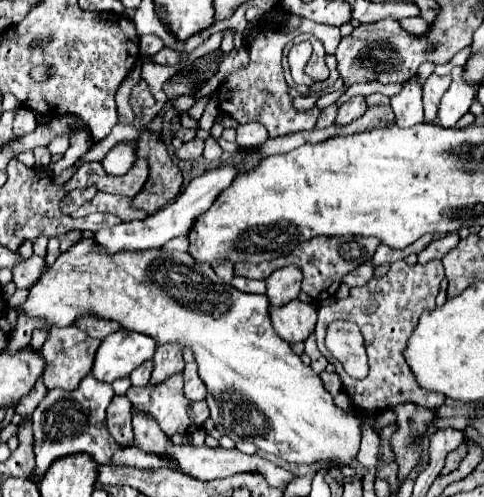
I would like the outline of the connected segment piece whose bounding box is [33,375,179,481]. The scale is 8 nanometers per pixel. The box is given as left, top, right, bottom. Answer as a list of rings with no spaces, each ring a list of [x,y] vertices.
[[[87,375],[81,383],[79,389],[73,393],[63,393],[63,391],[49,391],[47,397],[39,403],[39,407],[33,411],[33,435],[35,435],[35,459],[37,467],[33,471],[33,479],[39,481],[47,467],[65,455],[71,453],[91,453],[95,461],[101,465],[121,465],[121,467],[135,467],[143,471],[157,471],[157,469],[171,469],[179,471],[177,461],[162,458],[153,453],[145,453],[141,449],[125,449],[115,443],[115,439],[109,435],[105,427],[105,411],[115,397],[111,383],[99,381],[93,375]]]

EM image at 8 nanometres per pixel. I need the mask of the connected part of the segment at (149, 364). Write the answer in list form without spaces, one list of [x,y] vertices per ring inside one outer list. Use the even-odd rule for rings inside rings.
[[[145,361],[143,365],[139,365],[133,373],[131,373],[131,383],[133,385],[147,385],[151,381],[151,371],[153,371],[153,361]]]

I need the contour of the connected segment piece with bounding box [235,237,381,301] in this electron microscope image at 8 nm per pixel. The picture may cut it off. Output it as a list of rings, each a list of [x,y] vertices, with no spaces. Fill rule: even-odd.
[[[313,237],[311,241],[305,241],[303,245],[299,245],[299,249],[295,249],[289,257],[281,257],[275,261],[265,261],[259,265],[243,265],[239,263],[235,267],[235,275],[243,275],[243,277],[251,277],[251,279],[267,279],[271,275],[271,271],[283,267],[283,265],[297,265],[303,269],[303,291],[313,299],[313,301],[327,301],[331,297],[335,297],[341,279],[351,273],[353,269],[357,269],[359,265],[367,263],[377,245],[381,241],[375,237]]]

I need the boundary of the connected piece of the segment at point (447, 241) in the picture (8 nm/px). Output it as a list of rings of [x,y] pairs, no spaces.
[[[457,233],[439,237],[423,253],[419,253],[419,263],[429,263],[431,259],[443,259],[443,255],[447,255],[451,249],[455,249],[455,245],[459,245]]]

